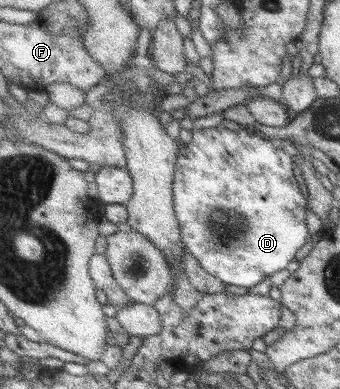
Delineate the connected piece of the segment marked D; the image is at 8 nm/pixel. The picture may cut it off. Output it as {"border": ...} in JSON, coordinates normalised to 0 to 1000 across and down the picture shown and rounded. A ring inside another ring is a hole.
{"border":[[[638,326],[600,334],[565,334],[568,355],[559,368],[544,370],[532,380],[521,409],[521,442],[509,468],[509,506],[512,535],[521,550],[521,566],[532,578],[532,614],[582,674],[618,702],[624,710],[647,717],[662,730],[688,730],[688,735],[712,735],[712,740],[741,740],[759,735],[765,725],[782,720],[782,710],[794,715],[800,704],[847,689],[847,679],[865,671],[876,648],[894,638],[894,627],[912,612],[906,596],[906,576],[900,576],[900,550],[906,550],[906,519],[894,494],[871,468],[871,422],[865,406],[841,391],[841,386],[815,380],[800,362],[779,352],[735,342],[712,329],[706,337],[676,334],[662,326]]]}

